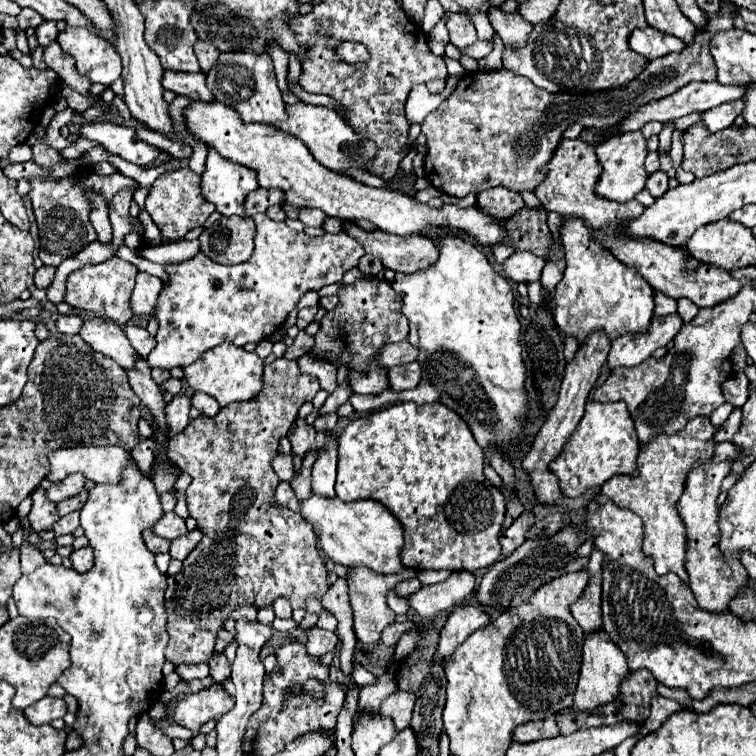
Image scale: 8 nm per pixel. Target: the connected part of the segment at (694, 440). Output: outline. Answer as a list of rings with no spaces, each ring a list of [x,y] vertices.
[[[697,416],[685,424],[673,436],[659,434],[641,446],[637,458],[637,476],[613,476],[607,484],[601,486],[601,494],[605,494],[613,504],[625,506],[635,512],[643,520],[643,550],[647,556],[655,558],[655,572],[669,574],[675,572],[681,580],[687,582],[687,574],[683,570],[683,552],[685,552],[685,532],[683,522],[675,510],[675,504],[685,488],[687,472],[695,462],[709,460],[713,454],[713,442],[709,440],[715,434],[715,426],[707,416]]]

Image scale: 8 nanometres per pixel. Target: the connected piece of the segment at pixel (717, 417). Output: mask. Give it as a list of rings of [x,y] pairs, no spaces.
[[[725,402],[725,404],[721,404],[719,408],[715,408],[715,412],[713,412],[709,418],[711,418],[711,422],[713,422],[715,426],[721,426],[721,424],[729,418],[731,412],[733,412],[733,406],[731,406],[729,402]]]

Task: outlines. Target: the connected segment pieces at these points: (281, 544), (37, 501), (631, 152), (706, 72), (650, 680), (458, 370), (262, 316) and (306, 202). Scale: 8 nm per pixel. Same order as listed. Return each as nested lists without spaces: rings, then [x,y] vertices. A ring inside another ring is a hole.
[[[277,358],[273,364],[263,370],[263,388],[251,402],[231,402],[227,408],[221,408],[213,418],[199,416],[189,422],[183,434],[171,436],[167,444],[169,460],[187,472],[193,482],[187,488],[187,506],[189,516],[195,518],[197,528],[203,532],[197,548],[183,560],[183,568],[177,576],[169,576],[169,586],[165,592],[167,608],[167,634],[169,644],[165,648],[167,660],[175,666],[189,662],[207,662],[213,654],[215,636],[223,628],[223,622],[239,604],[251,604],[255,608],[271,606],[275,598],[291,598],[293,608],[305,608],[309,596],[323,598],[327,592],[327,568],[325,556],[315,544],[315,534],[311,526],[297,514],[287,508],[275,506],[271,502],[279,478],[271,468],[271,456],[279,448],[279,438],[291,430],[291,424],[297,420],[297,412],[303,402],[313,400],[319,392],[319,382],[315,376],[303,374],[295,360]]]
[[[37,488],[31,498],[33,498],[33,508],[29,512],[29,524],[35,532],[43,532],[49,530],[57,520],[59,514],[55,512],[55,504],[51,504],[45,496],[43,496],[43,488]]]
[[[627,132],[601,142],[597,146],[597,158],[603,166],[603,174],[595,186],[595,192],[615,202],[633,200],[635,194],[639,194],[645,188],[645,180],[647,180],[647,172],[643,166],[645,156],[647,156],[647,140],[643,138],[641,132]]]
[[[723,2],[721,12],[709,18],[709,32],[695,36],[693,44],[677,54],[651,60],[639,80],[633,80],[627,88],[615,88],[615,92],[579,96],[551,94],[505,68],[465,74],[457,82],[453,94],[421,124],[423,134],[427,136],[427,158],[423,168],[429,182],[437,190],[455,198],[479,194],[495,186],[513,192],[533,192],[545,180],[547,162],[557,150],[569,124],[581,122],[585,128],[615,126],[615,122],[635,112],[635,108],[649,100],[669,96],[693,80],[717,80],[707,40],[711,40],[711,32],[733,28],[733,12],[737,12],[737,8]]]
[[[633,670],[623,678],[623,682],[619,686],[619,694],[615,696],[615,702],[599,706],[595,710],[587,710],[587,712],[575,712],[573,708],[567,708],[567,712],[559,714],[557,716],[559,734],[565,736],[565,734],[575,732],[577,728],[581,730],[581,728],[591,728],[591,726],[611,726],[611,724],[619,724],[625,720],[633,720],[637,724],[643,724],[643,720],[647,720],[647,716],[649,716],[649,702],[657,694],[655,688],[657,688],[657,680],[651,676],[651,672]]]
[[[443,232],[437,238],[437,250],[439,258],[429,268],[417,270],[413,274],[395,274],[395,280],[391,282],[393,290],[403,294],[403,314],[409,320],[407,342],[419,350],[417,362],[421,364],[423,370],[419,386],[403,392],[391,392],[387,388],[379,396],[353,394],[349,398],[349,404],[353,406],[355,412],[371,412],[407,400],[415,404],[441,402],[453,412],[457,412],[469,424],[481,448],[495,444],[505,454],[509,454],[509,444],[511,446],[519,444],[519,438],[525,436],[523,422],[527,412],[525,366],[521,360],[521,344],[519,344],[521,324],[513,308],[513,290],[509,282],[493,270],[485,254],[479,248],[475,248],[475,244],[455,234]]]
[[[255,214],[253,220],[257,226],[255,250],[247,262],[223,266],[215,264],[213,260],[207,260],[207,256],[203,254],[197,254],[195,258],[185,260],[181,264],[165,266],[165,270],[169,272],[169,282],[165,282],[157,302],[157,346],[147,358],[151,368],[183,368],[187,364],[193,364],[197,356],[201,356],[205,350],[221,342],[245,346],[247,342],[261,342],[269,338],[285,322],[285,318],[303,294],[307,294],[309,290],[321,290],[323,286],[333,282],[341,282],[343,274],[355,268],[359,264],[359,258],[365,254],[363,246],[345,232],[309,236],[305,232],[291,230],[285,222],[273,222],[265,214]]]
[[[217,100],[191,102],[185,110],[185,126],[187,130],[203,140],[207,146],[213,146],[223,158],[233,160],[241,166],[247,166],[257,172],[259,186],[263,188],[283,188],[285,202],[297,206],[297,208],[319,208],[327,216],[339,218],[339,220],[351,220],[357,222],[361,218],[371,220],[379,230],[385,230],[389,234],[397,236],[409,236],[409,234],[423,234],[427,236],[435,226],[455,226],[461,230],[467,230],[473,234],[481,244],[497,244],[505,242],[507,230],[499,226],[499,220],[493,216],[487,216],[481,212],[481,208],[457,208],[445,204],[441,210],[429,208],[427,204],[417,202],[411,196],[405,196],[401,192],[393,192],[387,188],[371,188],[365,186],[345,174],[331,172],[329,168],[323,168],[305,148],[305,144],[285,134],[283,130],[259,124],[259,122],[243,122],[239,112],[233,108],[227,108],[225,104],[219,104]]]

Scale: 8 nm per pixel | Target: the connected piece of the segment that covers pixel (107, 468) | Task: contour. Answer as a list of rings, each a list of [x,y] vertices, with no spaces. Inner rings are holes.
[[[77,446],[77,448],[59,448],[49,454],[49,476],[47,480],[59,482],[65,476],[73,472],[81,472],[91,482],[105,482],[105,484],[117,484],[119,476],[129,460],[129,452],[125,452],[119,446]]]

